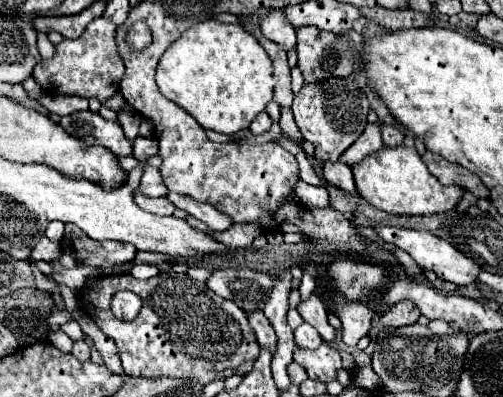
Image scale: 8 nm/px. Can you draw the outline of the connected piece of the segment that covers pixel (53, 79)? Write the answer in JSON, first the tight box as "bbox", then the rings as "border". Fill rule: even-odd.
{"bbox":[32,17,124,103],"border":[[[106,17],[94,19],[78,39],[64,39],[56,45],[56,53],[48,61],[38,61],[32,77],[44,87],[48,95],[78,95],[96,97],[106,103],[116,91],[124,75],[124,63],[116,47],[116,27]]]}

